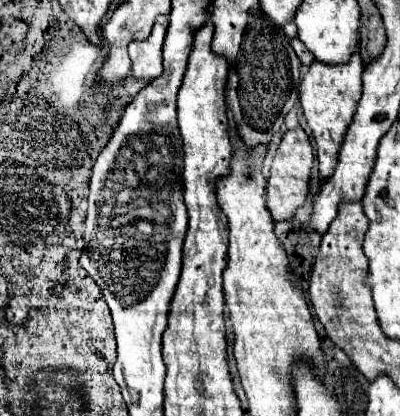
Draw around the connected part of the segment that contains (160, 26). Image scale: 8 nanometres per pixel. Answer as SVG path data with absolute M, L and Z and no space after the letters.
M159 16L155 20L153 32L149 34L149 38L145 40L133 40L129 44L129 56L131 56L131 72L135 78L151 82L157 76L161 76L163 72L163 58L161 58L161 50L163 50L163 40L165 40L165 32L169 26L169 18L167 16Z

